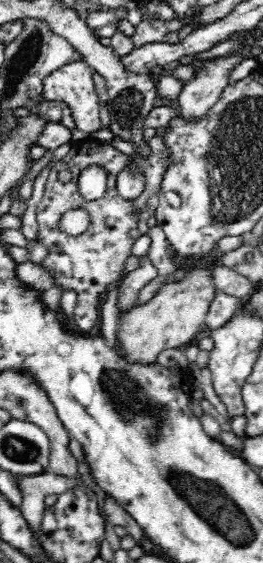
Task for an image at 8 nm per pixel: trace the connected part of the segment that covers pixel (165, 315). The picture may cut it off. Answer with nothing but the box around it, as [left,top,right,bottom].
[112,269,217,365]

